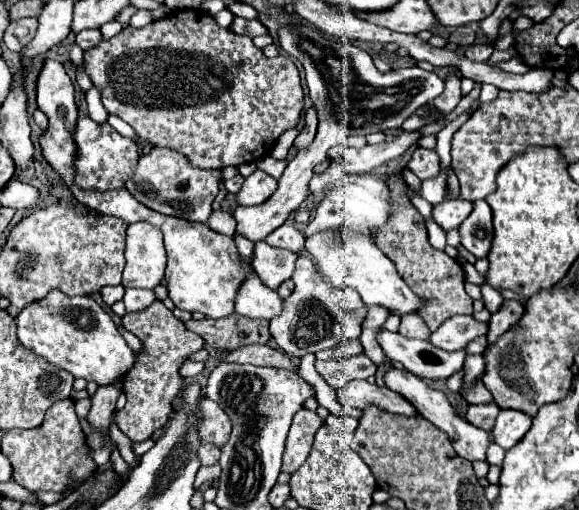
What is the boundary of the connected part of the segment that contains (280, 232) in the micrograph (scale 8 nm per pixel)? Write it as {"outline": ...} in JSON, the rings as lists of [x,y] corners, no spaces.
{"outline":[[[283,224],[277,230],[273,230],[265,238],[265,242],[275,248],[285,248],[294,253],[299,253],[305,248],[305,236],[295,226],[289,226],[289,224]]]}

